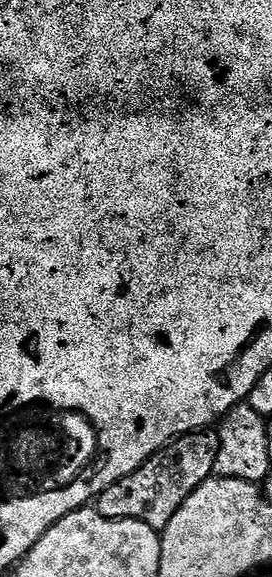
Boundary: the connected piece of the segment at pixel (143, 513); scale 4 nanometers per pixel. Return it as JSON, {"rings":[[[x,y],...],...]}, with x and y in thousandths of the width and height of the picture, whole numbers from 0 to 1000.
{"rings":[[[732,744],[658,752],[610,769],[603,787],[577,785],[537,797],[489,820],[408,839],[371,853],[375,867],[353,872],[357,884],[415,899],[467,896],[551,896],[566,879],[551,873],[551,849],[610,844],[614,880],[658,879],[699,853],[724,847],[754,830],[790,821],[787,801],[801,790],[801,747]]]}

